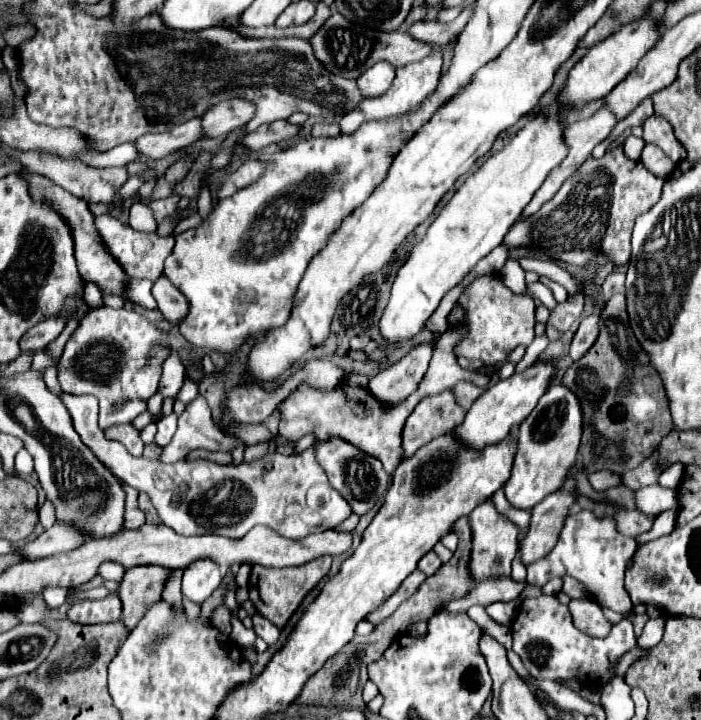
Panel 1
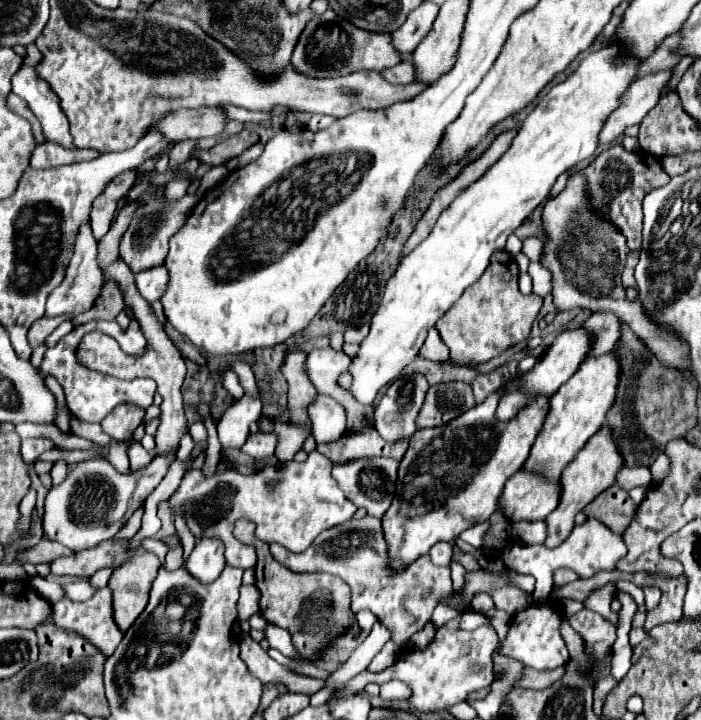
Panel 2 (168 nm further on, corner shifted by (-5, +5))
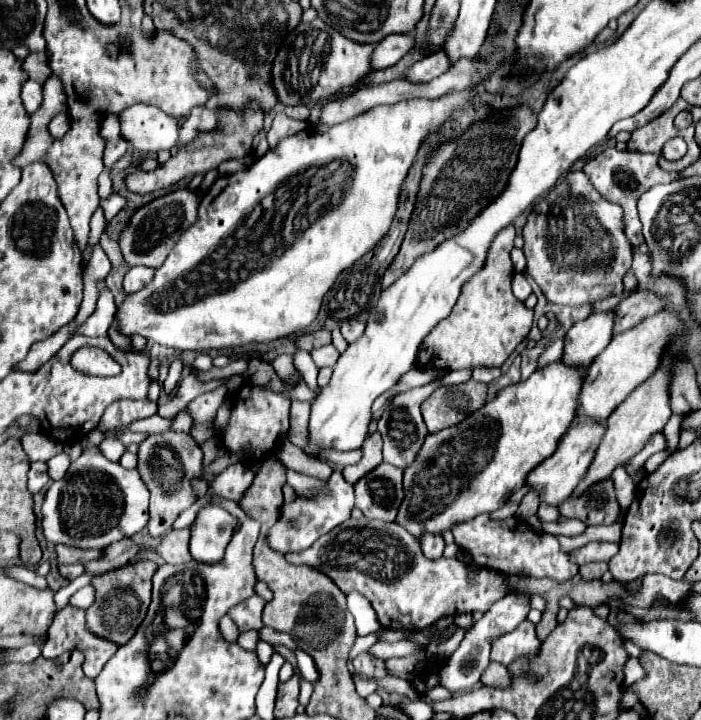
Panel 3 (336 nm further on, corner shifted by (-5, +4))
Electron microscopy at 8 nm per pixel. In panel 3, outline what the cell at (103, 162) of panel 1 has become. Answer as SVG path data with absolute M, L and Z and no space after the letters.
M28 79L22 86L20 96L27 113L33 113L43 103L43 86L32 79Z

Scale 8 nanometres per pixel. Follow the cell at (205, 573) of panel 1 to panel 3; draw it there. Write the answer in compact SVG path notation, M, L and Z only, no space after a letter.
M207 505L199 511L191 527L191 557L199 563L215 565L223 559L225 547L231 541L235 517L221 507Z

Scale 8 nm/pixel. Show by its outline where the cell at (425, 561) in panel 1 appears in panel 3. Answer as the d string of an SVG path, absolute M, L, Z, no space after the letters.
M427 533L427 537L423 537L423 541L421 541L421 549L423 549L427 559L439 559L439 557L443 557L445 541L441 535Z

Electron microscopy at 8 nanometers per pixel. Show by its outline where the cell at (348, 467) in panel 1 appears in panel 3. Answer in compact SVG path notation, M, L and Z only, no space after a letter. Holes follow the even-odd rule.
M381 463L369 475L361 477L355 487L355 507L363 511L369 519L395 521L397 509L403 501L401 487L403 471L395 465ZM375 475L375 477L373 477Z

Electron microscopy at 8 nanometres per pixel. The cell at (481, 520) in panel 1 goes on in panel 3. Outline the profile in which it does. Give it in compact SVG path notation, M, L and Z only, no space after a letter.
M581 421L581 423L575 423L559 441L557 445L557 451L547 457L545 461L541 461L529 475L527 475L527 485L529 489L537 491L541 501L547 503L547 505L561 505L565 499L571 497L575 485L579 483L579 479L583 477L583 473L587 471L587 465L591 463L593 455L595 455L595 449L601 441L605 433L605 425L603 423L597 423L597 421Z

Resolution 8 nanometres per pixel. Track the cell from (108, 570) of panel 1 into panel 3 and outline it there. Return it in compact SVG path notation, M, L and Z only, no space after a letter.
M93 585L81 587L81 589L71 597L71 605L81 607L81 609L87 609L93 601L95 601L95 587L93 587Z

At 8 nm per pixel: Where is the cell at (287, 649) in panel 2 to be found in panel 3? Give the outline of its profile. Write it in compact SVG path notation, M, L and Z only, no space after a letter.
M295 649L293 653L295 653L295 659L297 659L297 671L299 671L307 681L313 683L315 677L317 677L317 669L315 669L313 659L311 659L305 651L301 651L301 649Z

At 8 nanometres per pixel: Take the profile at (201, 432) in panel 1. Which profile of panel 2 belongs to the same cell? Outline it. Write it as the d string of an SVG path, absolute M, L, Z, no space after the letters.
M163 456L153 458L147 468L139 472L117 472L109 462L81 462L67 472L67 478L59 486L51 486L44 503L43 532L49 540L55 540L75 552L95 548L103 540L113 538L123 524L139 510L147 496L167 474L169 460Z

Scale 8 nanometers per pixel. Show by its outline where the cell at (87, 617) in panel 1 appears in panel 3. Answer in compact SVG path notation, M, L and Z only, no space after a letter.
M67 603L67 605L55 615L53 625L51 625L49 633L47 633L47 639L45 639L43 647L41 647L41 653L43 653L43 657L53 659L53 657L59 657L59 655L61 655L63 651L67 651L67 649L81 649L81 651L85 653L83 671L85 671L85 675L87 675L89 679L95 679L95 677L101 673L103 665L109 661L109 657L115 653L115 649L119 649L119 645L113 643L113 641L107 641L107 639L103 639L103 637L97 637L95 633L91 633L91 631L87 629L85 609L77 609L77 607L73 607L73 605Z

